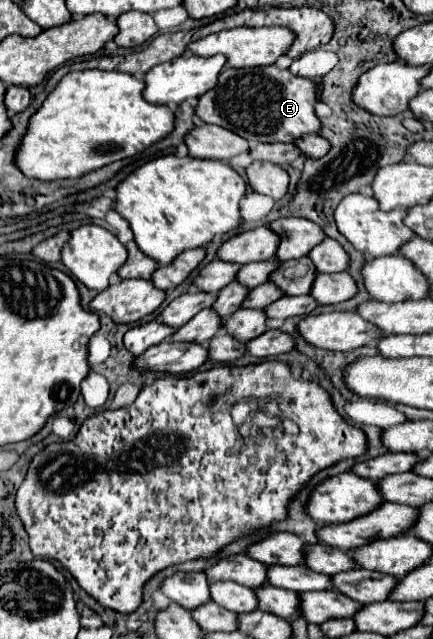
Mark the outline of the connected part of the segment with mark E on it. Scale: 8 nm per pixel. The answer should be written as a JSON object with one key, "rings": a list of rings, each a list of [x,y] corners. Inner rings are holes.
{"rings":[[[270,66],[228,68],[222,70],[212,90],[198,98],[196,116],[202,122],[222,126],[250,144],[256,142],[294,142],[304,134],[320,130],[320,120],[314,114],[316,84],[312,80],[290,74],[288,70]]]}

